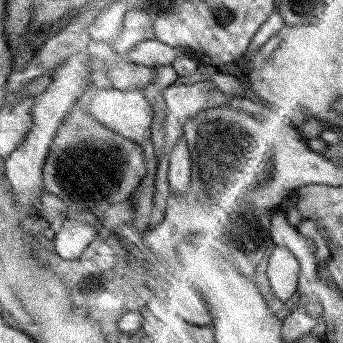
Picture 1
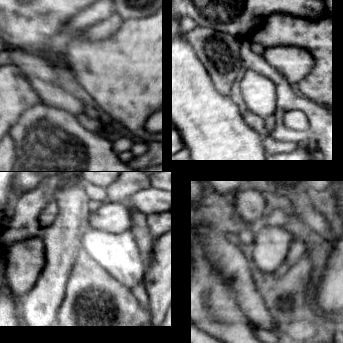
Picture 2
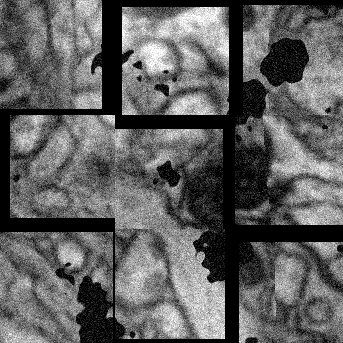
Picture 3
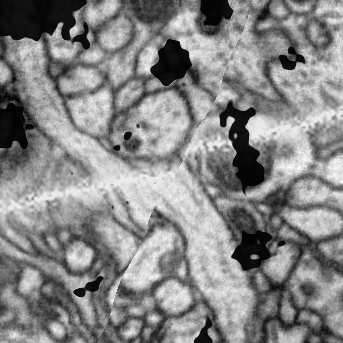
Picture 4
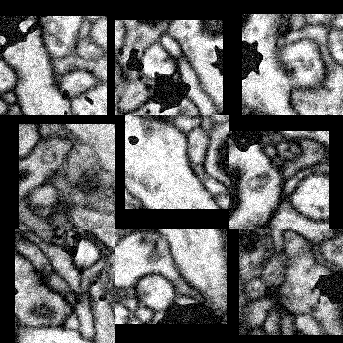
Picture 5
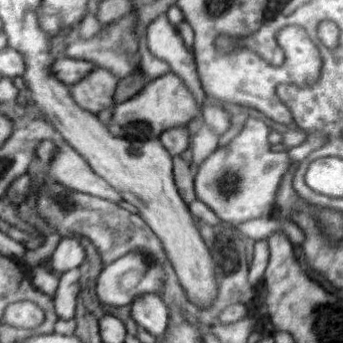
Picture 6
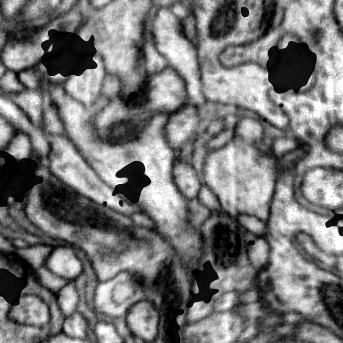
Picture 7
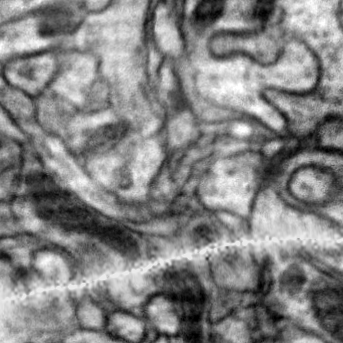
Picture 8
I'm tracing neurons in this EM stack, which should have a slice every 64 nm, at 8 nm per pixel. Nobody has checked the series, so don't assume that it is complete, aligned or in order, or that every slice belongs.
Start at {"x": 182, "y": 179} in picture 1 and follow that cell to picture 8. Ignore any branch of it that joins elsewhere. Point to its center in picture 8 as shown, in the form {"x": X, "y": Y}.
{"x": 164, "y": 191}

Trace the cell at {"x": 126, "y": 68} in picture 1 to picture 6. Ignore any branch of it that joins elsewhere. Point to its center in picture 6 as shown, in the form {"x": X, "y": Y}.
{"x": 73, "y": 71}

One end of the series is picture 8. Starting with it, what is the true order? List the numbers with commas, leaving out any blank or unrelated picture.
8, 7, 6, 5, 4, 3, 2, 1

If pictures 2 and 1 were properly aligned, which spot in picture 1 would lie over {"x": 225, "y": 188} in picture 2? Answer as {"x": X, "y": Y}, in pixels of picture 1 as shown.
{"x": 21, "y": 187}

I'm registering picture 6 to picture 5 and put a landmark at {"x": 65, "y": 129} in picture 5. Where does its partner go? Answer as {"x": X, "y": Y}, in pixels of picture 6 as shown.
{"x": 44, "y": 121}

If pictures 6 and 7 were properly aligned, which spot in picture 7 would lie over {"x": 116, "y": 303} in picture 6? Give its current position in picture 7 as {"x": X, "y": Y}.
{"x": 116, "y": 312}

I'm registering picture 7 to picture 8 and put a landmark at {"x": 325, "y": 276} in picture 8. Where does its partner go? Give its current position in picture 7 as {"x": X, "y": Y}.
{"x": 330, "y": 274}

